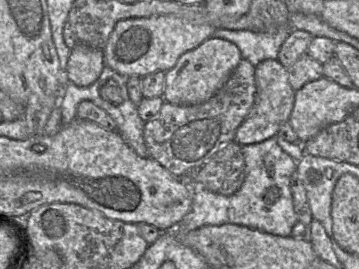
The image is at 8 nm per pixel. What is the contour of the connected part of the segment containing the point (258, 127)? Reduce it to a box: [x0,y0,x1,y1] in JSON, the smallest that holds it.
[234,59,295,145]

